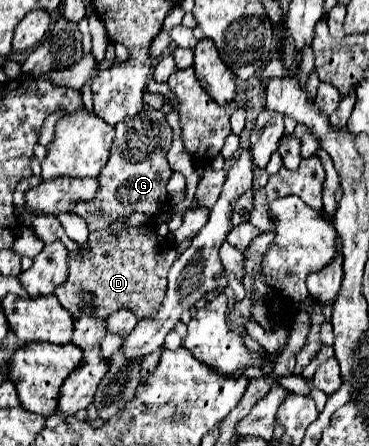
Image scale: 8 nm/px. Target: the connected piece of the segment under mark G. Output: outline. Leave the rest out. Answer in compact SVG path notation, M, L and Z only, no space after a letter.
M141 111L137 117L129 117L115 125L115 139L111 147L111 155L107 165L99 173L99 191L93 201L77 201L71 209L77 217L81 217L89 231L107 229L111 223L119 219L127 219L133 213L145 213L153 217L167 203L165 185L171 177L171 167L167 163L167 151L171 147L171 127L161 111Z

